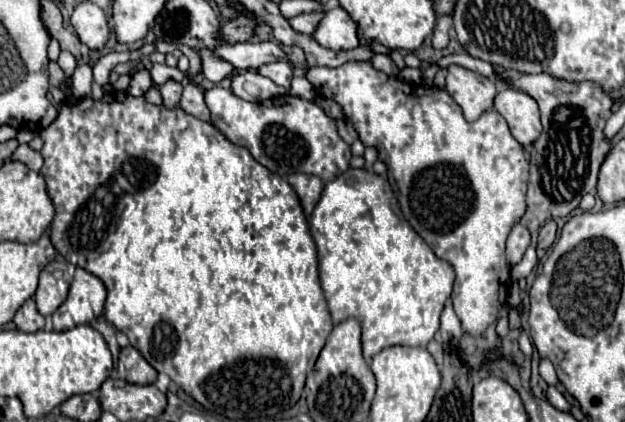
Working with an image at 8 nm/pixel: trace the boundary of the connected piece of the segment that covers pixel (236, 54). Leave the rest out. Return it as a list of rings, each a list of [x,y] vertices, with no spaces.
[[[273,41],[261,43],[243,43],[243,45],[219,45],[215,53],[235,65],[237,71],[257,69],[259,65],[273,61],[289,61],[283,49]]]

